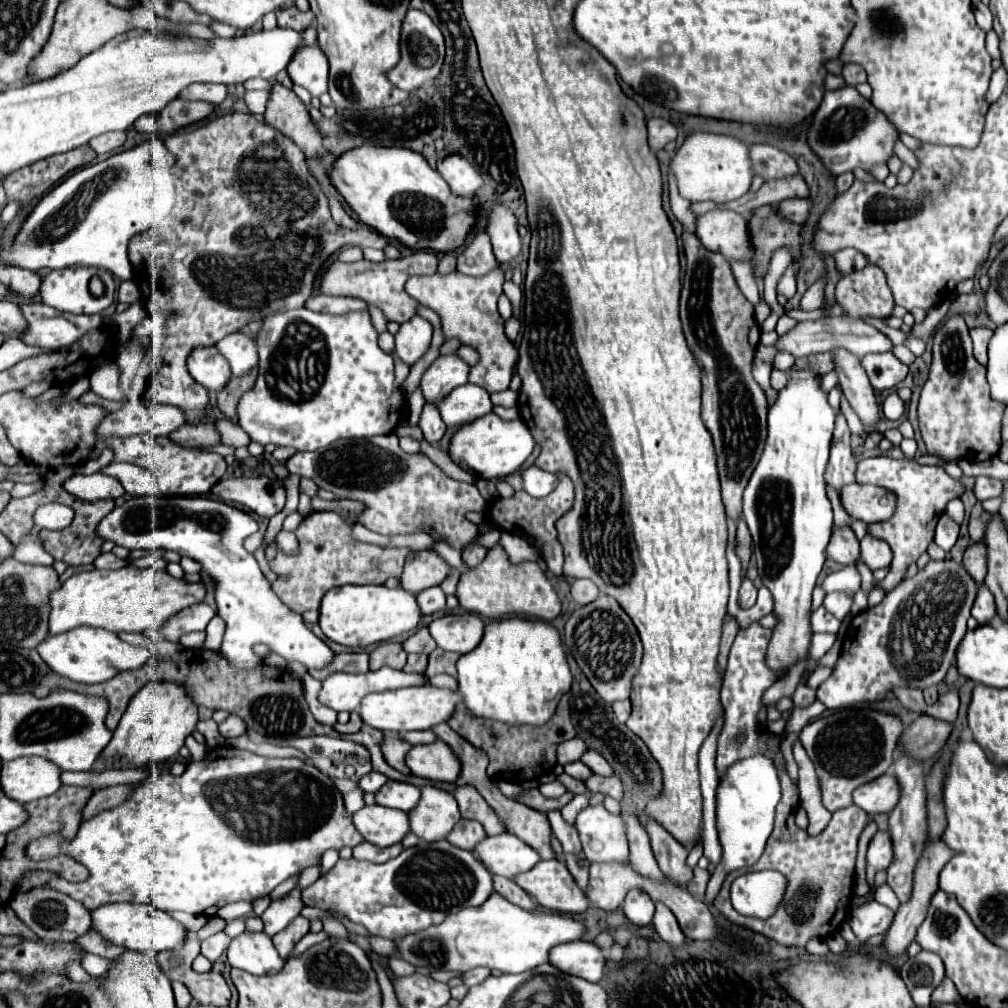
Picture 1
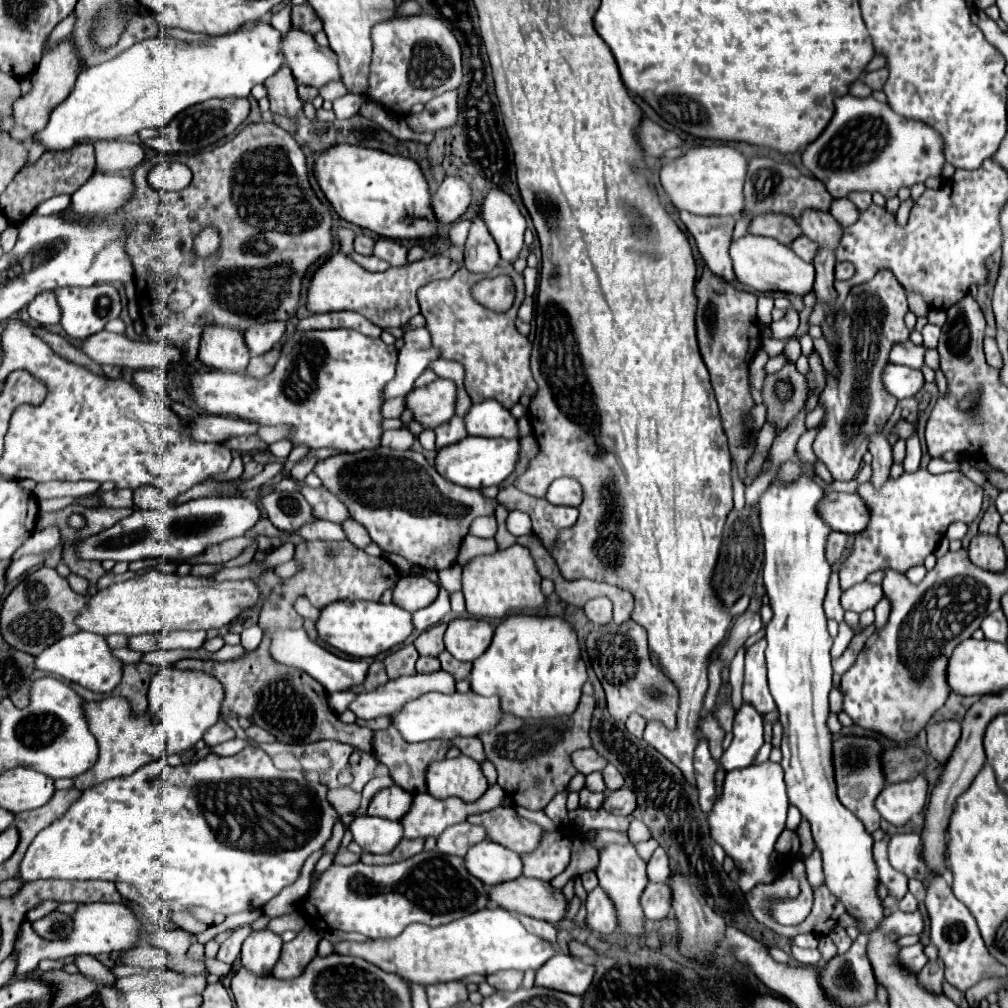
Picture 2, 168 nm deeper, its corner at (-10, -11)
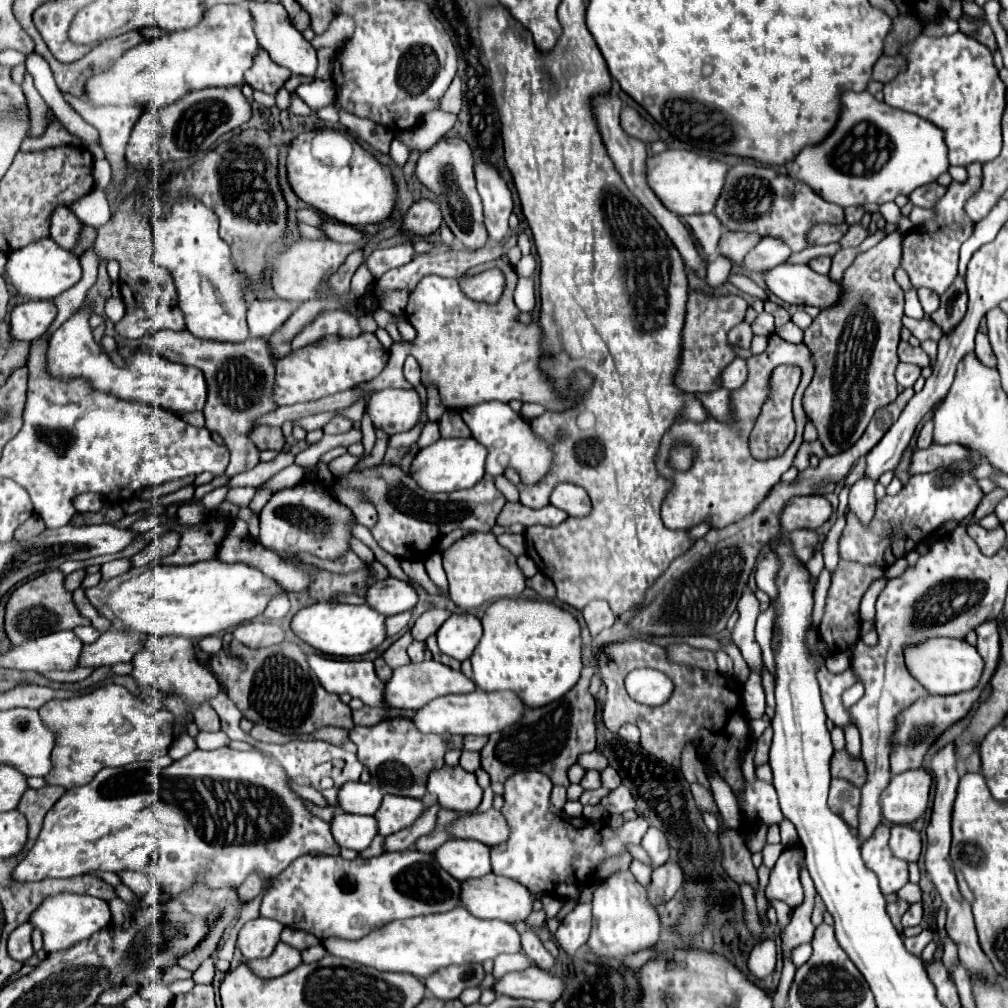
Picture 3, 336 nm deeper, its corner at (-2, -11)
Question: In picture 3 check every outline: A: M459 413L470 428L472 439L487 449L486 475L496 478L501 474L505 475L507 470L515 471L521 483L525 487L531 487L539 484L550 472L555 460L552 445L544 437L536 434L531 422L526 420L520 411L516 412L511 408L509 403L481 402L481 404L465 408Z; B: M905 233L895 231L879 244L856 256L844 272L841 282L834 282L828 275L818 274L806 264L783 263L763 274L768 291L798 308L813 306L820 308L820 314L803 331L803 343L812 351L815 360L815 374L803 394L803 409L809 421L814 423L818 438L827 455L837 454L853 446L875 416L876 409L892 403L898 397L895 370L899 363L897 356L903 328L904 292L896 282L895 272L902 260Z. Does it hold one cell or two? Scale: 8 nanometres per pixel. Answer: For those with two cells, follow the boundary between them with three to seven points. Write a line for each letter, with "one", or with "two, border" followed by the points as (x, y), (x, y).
A: one
B: two, border (842, 282), (840, 301), (834, 308), (826, 308), (821, 311)

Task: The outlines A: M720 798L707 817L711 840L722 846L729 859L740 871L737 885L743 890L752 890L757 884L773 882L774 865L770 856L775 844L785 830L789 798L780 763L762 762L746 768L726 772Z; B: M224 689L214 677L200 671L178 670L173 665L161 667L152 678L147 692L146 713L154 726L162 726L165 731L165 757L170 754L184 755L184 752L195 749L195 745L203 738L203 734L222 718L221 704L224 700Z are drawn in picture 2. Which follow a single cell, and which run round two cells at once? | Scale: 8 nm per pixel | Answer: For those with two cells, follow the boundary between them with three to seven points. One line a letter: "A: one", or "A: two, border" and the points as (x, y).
A: one
B: one

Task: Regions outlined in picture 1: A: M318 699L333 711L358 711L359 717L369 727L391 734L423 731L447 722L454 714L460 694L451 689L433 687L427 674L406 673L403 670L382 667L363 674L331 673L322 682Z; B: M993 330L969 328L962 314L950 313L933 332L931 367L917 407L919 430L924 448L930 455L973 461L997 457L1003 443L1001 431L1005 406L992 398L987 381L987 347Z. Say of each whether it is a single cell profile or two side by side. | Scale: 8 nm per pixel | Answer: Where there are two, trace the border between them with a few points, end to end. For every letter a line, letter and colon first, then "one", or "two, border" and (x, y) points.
A: two, border (428, 684), (422, 683), (420, 685), (368, 693), (362, 699), (357, 710)
B: two, border (969, 328), (968, 333), (972, 341), (972, 354), (984, 365)

